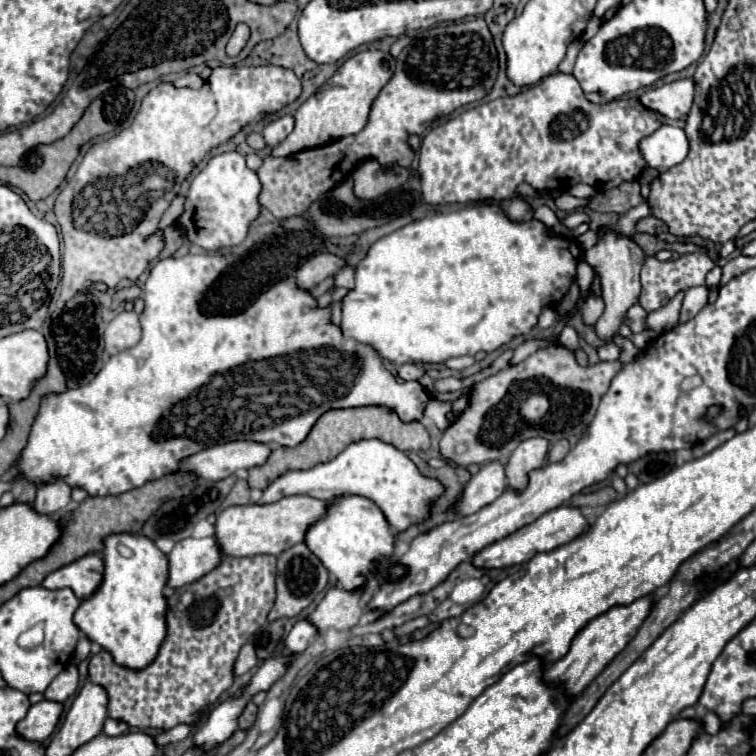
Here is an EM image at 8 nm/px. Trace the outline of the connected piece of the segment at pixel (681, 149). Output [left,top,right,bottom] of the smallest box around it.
[638,124,688,170]

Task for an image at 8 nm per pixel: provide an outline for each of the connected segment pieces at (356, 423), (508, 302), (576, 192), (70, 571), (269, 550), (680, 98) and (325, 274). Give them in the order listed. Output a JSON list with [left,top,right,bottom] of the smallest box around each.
[[248,406,430,490],[340,206,580,364],[568,184,596,198],[42,554,102,600],[214,496,326,556],[640,78,694,118],[296,254,344,292]]

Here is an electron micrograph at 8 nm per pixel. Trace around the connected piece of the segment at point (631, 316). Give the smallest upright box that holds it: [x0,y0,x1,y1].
[622,304,648,334]

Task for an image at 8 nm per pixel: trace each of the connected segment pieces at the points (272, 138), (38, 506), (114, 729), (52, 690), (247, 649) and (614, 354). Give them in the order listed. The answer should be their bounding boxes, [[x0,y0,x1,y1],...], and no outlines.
[[262,114,294,148],[34,480,72,516],[104,718,130,736],[44,664,78,704],[234,644,258,676],[597,340,621,361]]

